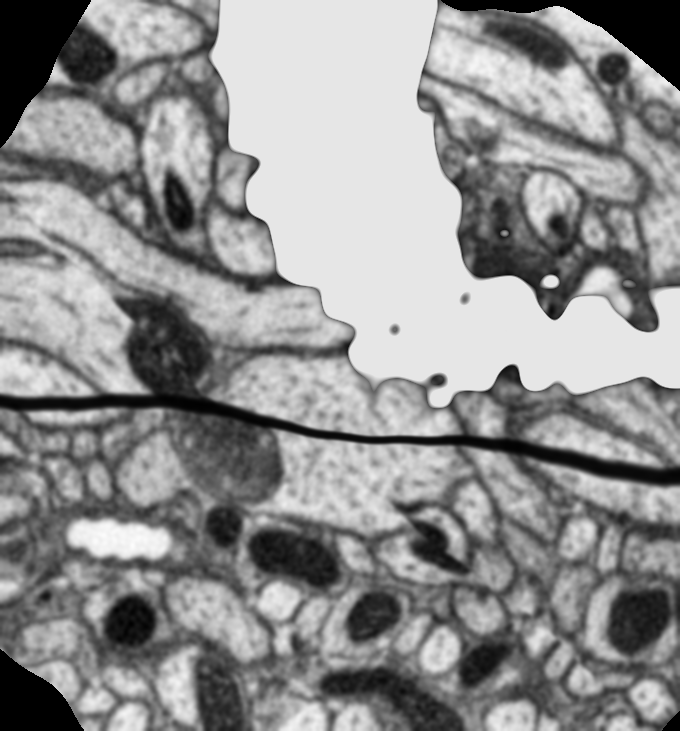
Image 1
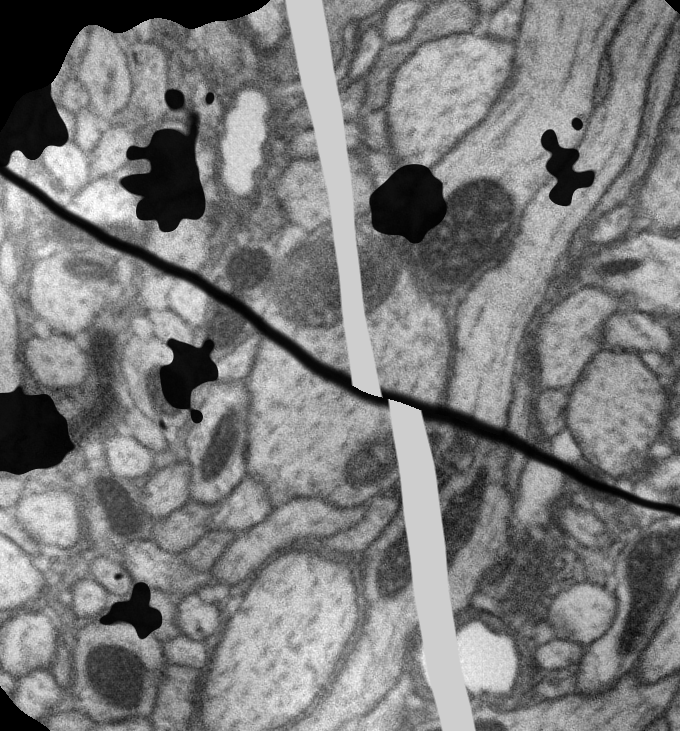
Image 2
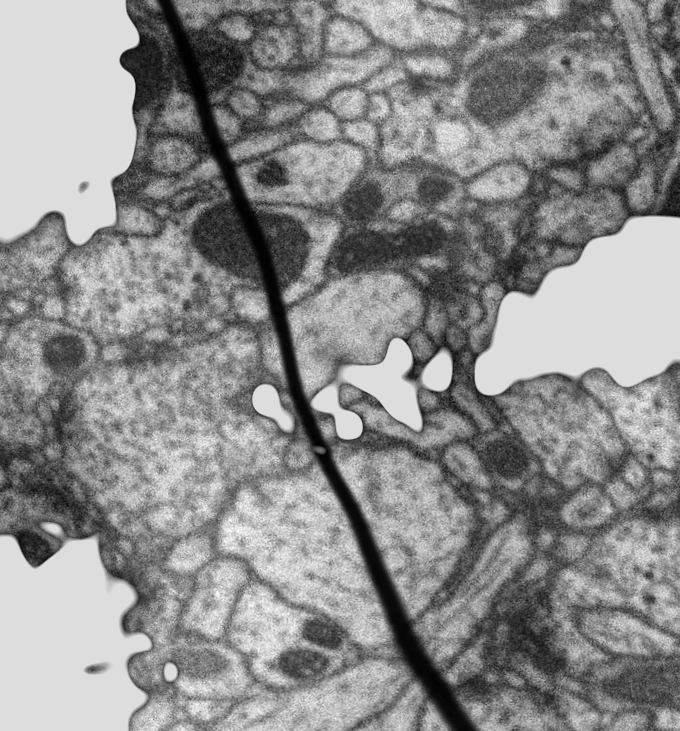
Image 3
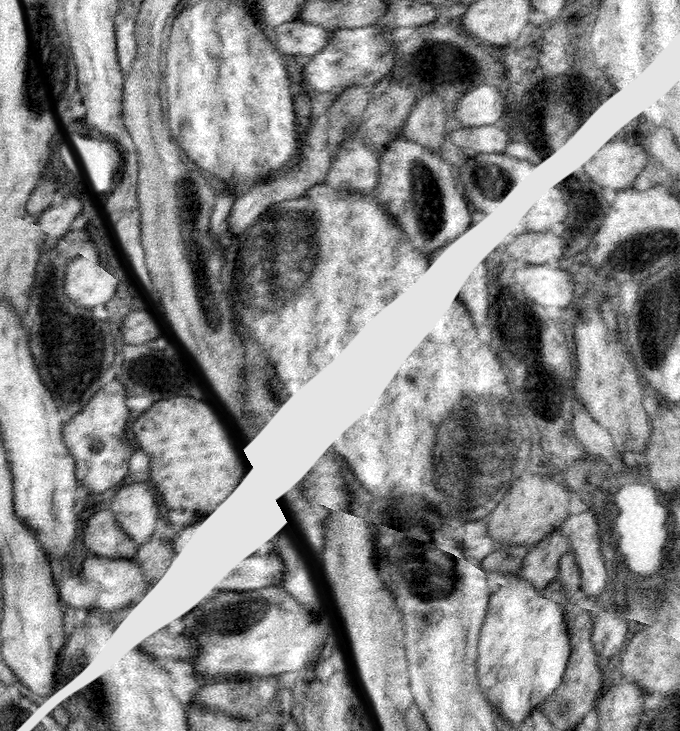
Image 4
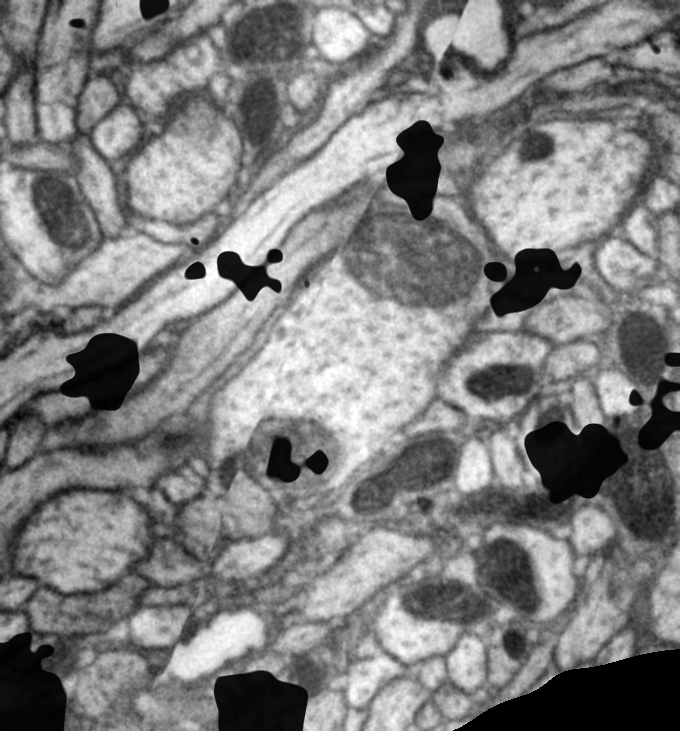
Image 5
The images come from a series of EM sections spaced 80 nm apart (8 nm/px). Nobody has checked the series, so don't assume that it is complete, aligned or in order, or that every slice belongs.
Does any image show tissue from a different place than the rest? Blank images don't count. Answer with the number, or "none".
3

